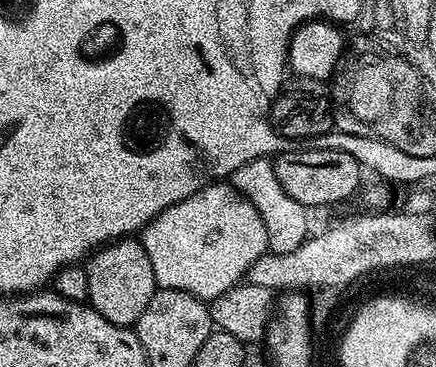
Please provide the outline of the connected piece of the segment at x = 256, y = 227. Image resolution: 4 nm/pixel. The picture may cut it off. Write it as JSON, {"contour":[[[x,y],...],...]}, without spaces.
{"contour":[[[229,182],[208,184],[202,192],[183,198],[183,202],[175,202],[175,206],[163,210],[143,229],[139,239],[147,250],[147,258],[151,258],[151,270],[158,289],[183,290],[206,302],[219,298],[224,291],[242,283],[249,267],[269,252],[267,226],[263,224],[259,210],[255,210],[252,202],[240,196]]]}

